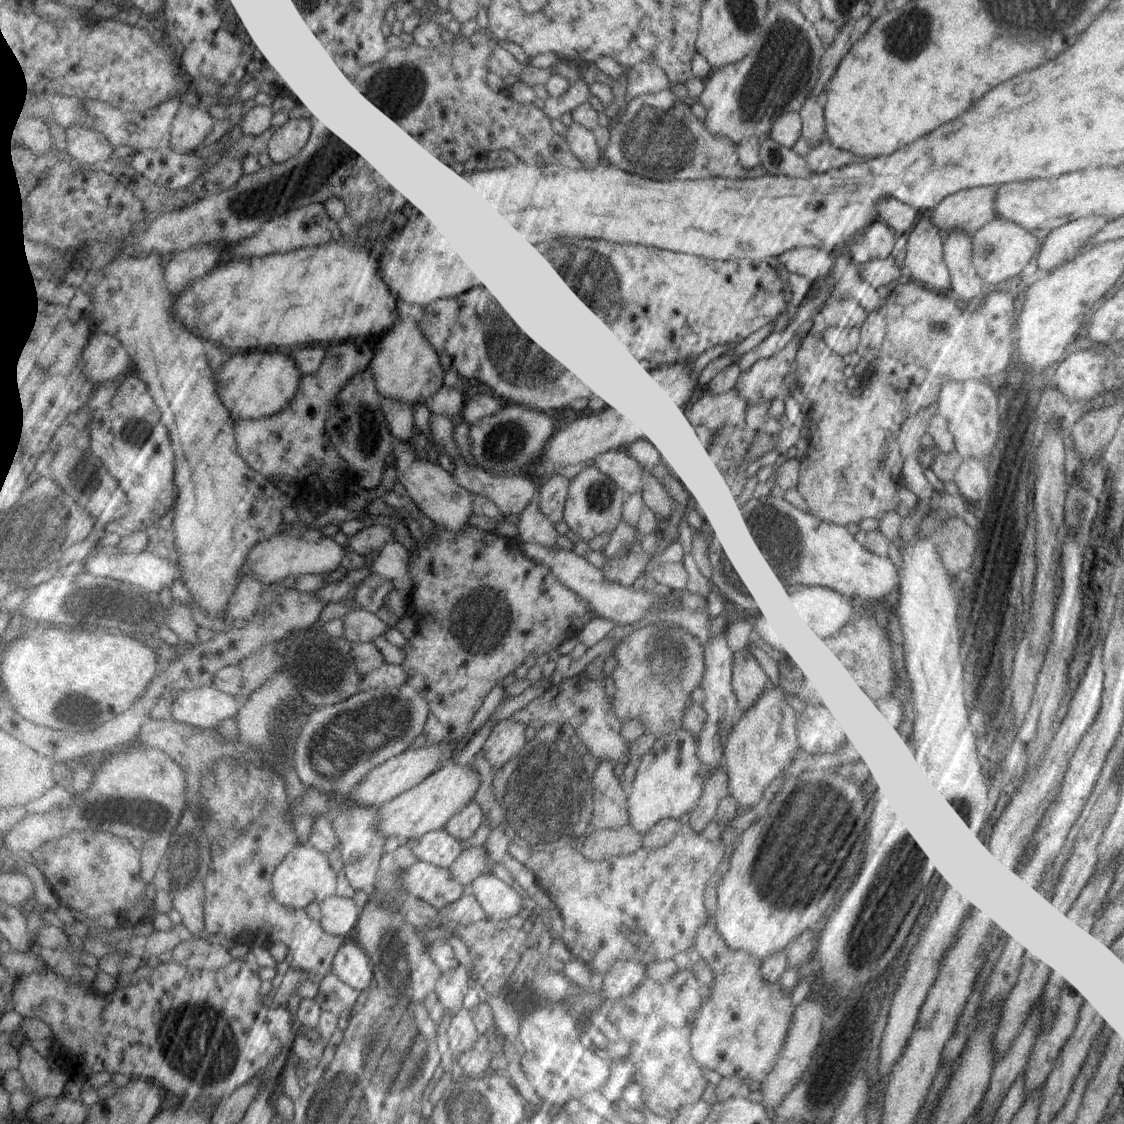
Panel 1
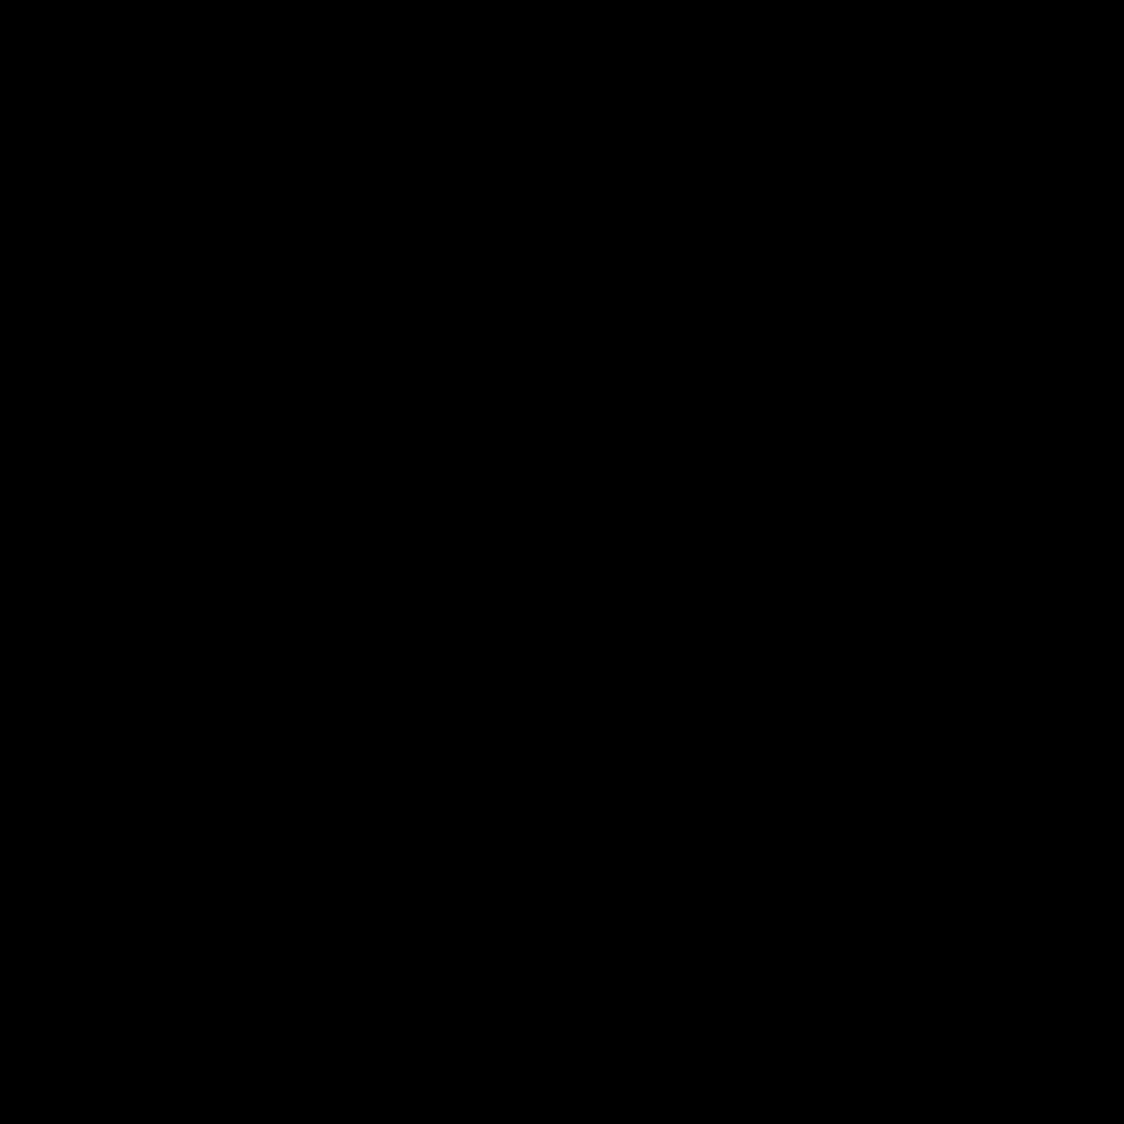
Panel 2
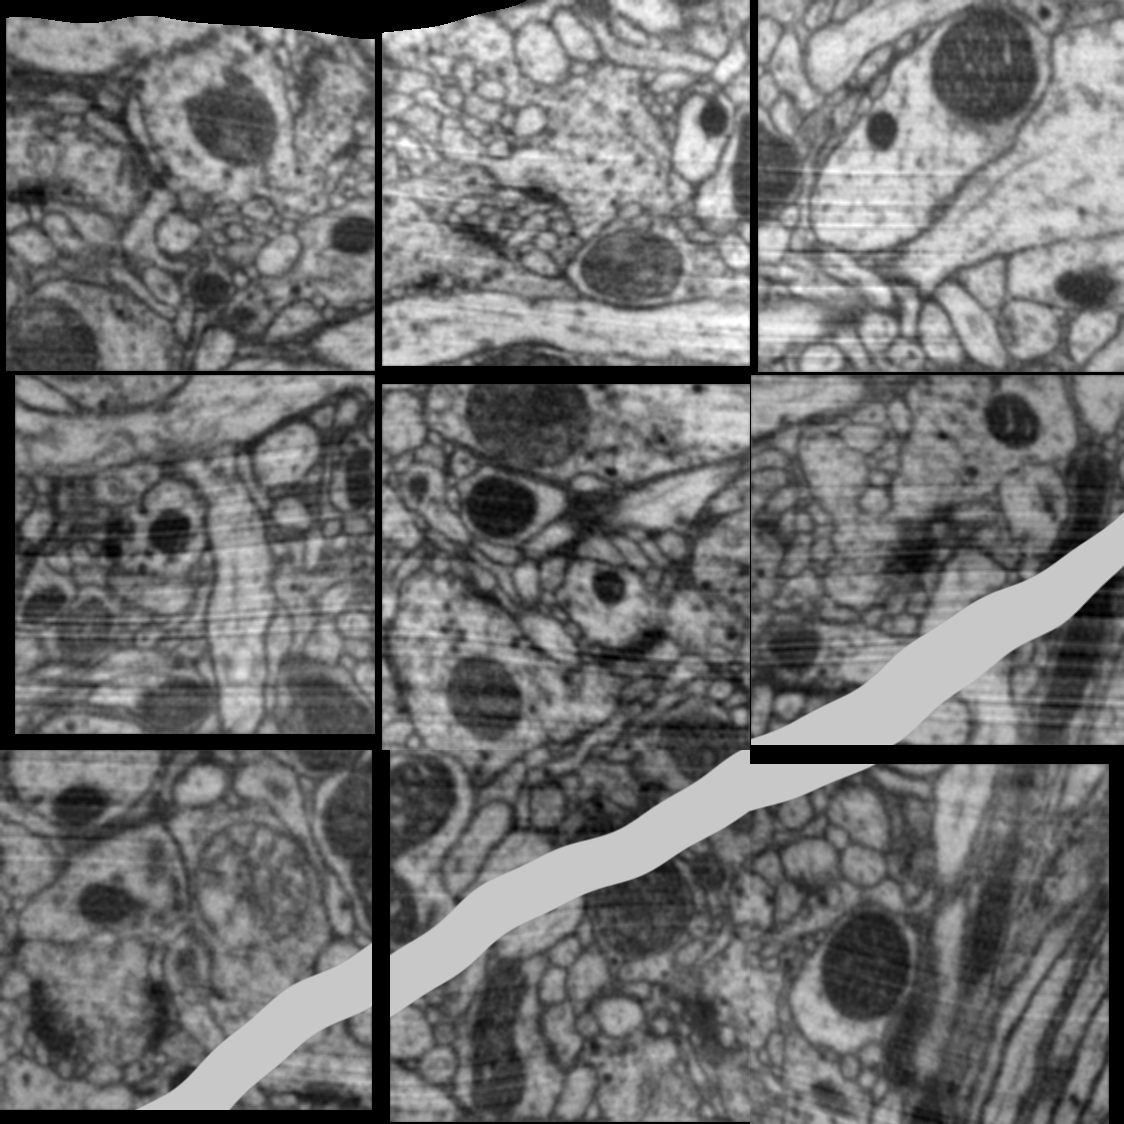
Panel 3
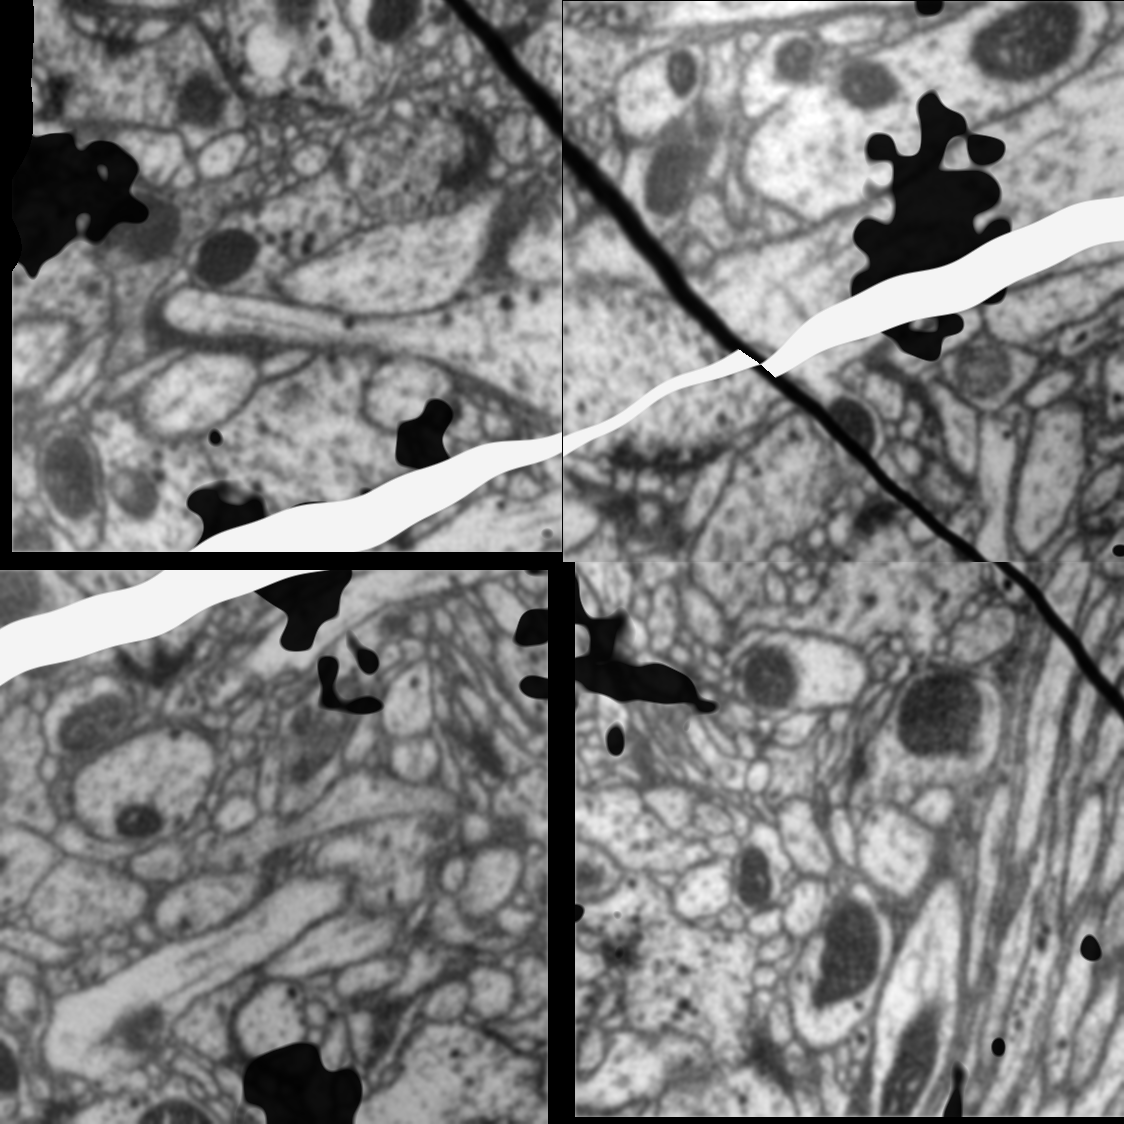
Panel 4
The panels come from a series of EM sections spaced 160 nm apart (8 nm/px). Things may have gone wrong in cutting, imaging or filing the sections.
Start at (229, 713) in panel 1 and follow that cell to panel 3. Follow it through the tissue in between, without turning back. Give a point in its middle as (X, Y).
(203, 783)

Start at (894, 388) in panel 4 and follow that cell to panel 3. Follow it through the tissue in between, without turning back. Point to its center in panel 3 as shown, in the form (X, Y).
(877, 328)

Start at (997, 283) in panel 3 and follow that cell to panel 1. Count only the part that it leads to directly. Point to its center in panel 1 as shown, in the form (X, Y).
(969, 209)

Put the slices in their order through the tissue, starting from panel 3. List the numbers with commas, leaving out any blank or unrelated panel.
3, 1, 4

